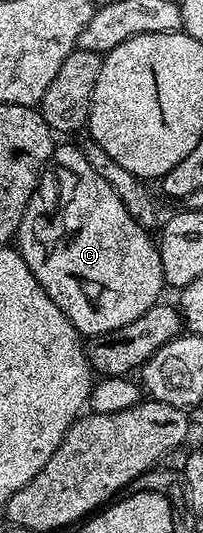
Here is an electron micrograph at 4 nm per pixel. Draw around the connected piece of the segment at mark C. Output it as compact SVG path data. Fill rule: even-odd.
M56 144L51 153L51 160L47 168L43 170L43 176L39 179L39 186L36 187L34 195L29 199L29 207L25 211L17 234L17 248L19 254L25 259L29 271L33 271L37 283L41 283L41 287L45 287L45 295L49 295L49 299L53 299L53 303L57 303L57 307L61 307L61 311L69 319L69 323L73 323L75 330L87 339L109 331L117 331L121 327L125 327L125 323L133 323L133 319L141 319L141 315L145 315L149 311L149 307L160 304L162 297L159 296L162 295L163 289L165 290L158 244L153 240L152 234L135 222L133 215L129 215L129 211L125 211L125 203L121 203L121 199L117 199L117 191L113 191L113 187L109 187L109 183L105 183L105 179L101 179L101 175L97 175L97 171L93 171L89 159L85 159L83 150L78 144Z

